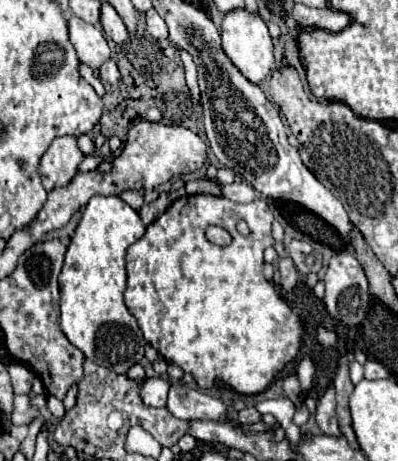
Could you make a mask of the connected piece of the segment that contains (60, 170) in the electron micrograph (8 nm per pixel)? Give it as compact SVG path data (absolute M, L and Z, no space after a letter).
M56 137L48 151L38 163L38 173L46 191L52 187L66 187L84 159L82 151L76 147L76 137Z

